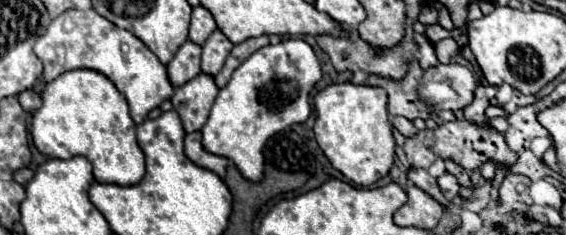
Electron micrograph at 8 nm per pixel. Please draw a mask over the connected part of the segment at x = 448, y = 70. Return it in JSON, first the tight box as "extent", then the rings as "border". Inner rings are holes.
{"extent":[433,62,475,111],"border":[[[454,62],[447,65],[438,64],[433,69],[433,81],[445,81],[457,93],[455,101],[441,105],[443,109],[459,111],[459,109],[463,109],[463,107],[467,107],[471,103],[473,91],[475,91],[475,79],[473,79],[473,73],[467,67]]]}

